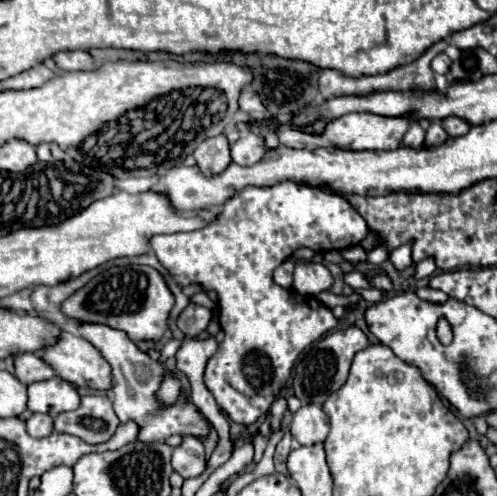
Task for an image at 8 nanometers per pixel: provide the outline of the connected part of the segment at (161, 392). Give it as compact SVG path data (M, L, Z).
M166 373L160 383L160 389L156 391L156 399L162 405L174 405L180 399L180 393L182 393L180 379L174 373Z

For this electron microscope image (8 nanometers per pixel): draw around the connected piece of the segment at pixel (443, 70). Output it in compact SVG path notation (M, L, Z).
M446 53L436 55L436 57L432 59L432 69L434 69L436 73L440 73L440 75L446 75L448 69L450 69L450 59L448 59L448 55L446 55Z

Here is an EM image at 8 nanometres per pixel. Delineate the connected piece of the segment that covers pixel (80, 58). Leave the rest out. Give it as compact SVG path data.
M58 51L52 55L54 63L62 71L88 71L94 69L92 57L86 51Z

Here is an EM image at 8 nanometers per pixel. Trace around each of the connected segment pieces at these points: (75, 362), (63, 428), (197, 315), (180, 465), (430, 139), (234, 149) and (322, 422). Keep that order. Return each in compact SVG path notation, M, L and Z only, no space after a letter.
M62 331L56 345L44 347L38 353L64 381L76 387L110 389L112 373L104 357L84 337Z
M98 395L84 397L76 411L60 413L54 419L54 431L76 435L88 445L106 443L116 433L118 425L120 419L112 409L112 401Z
M190 303L190 305L178 315L176 325L178 325L178 329L180 329L186 337L196 337L196 335L200 335L200 333L206 329L206 325L208 325L210 319L212 319L212 311L210 311L210 309Z
M192 435L184 437L182 445L178 445L178 447L174 449L172 467L174 467L174 471L178 471L184 479L202 475L202 471L206 469L204 445L202 445L196 437L192 437Z
M430 123L430 127L426 129L424 145L426 145L426 147L440 145L440 143L444 143L444 139L448 139L448 135L446 135L446 131L442 129L442 125L440 125L440 123Z
M244 131L240 139L230 147L232 160L242 166L250 166L264 156L264 139L252 131Z
M304 405L300 407L290 423L290 433L300 445L314 445L322 443L330 431L328 415L318 405Z

